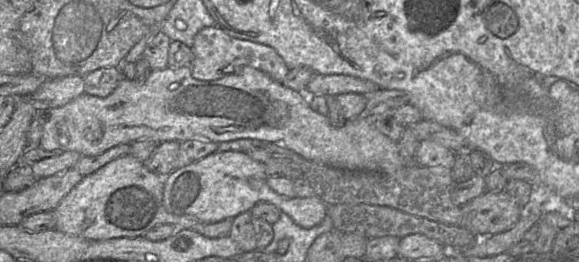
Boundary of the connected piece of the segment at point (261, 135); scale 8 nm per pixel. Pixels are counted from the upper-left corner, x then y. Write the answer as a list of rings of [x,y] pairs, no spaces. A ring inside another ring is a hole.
[[[191,66],[167,67],[154,70],[145,81],[121,79],[107,97],[83,93],[64,106],[37,111],[41,115],[42,137],[40,147],[47,151],[76,151],[82,156],[96,156],[119,144],[137,140],[188,141],[203,139],[221,143],[238,139],[256,139],[276,143],[290,149],[309,161],[352,171],[376,171],[395,174],[407,164],[401,157],[397,142],[377,130],[363,116],[347,121],[343,127],[333,127],[327,116],[311,109],[305,93],[285,87],[266,73],[252,67],[243,67],[220,79],[203,81],[192,76]]]

